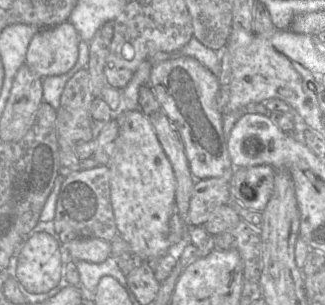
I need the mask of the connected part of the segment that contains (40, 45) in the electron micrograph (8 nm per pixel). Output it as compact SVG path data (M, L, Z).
M68 21L39 30L29 43L25 64L40 78L65 74L78 59L79 42L80 37L75 27Z

